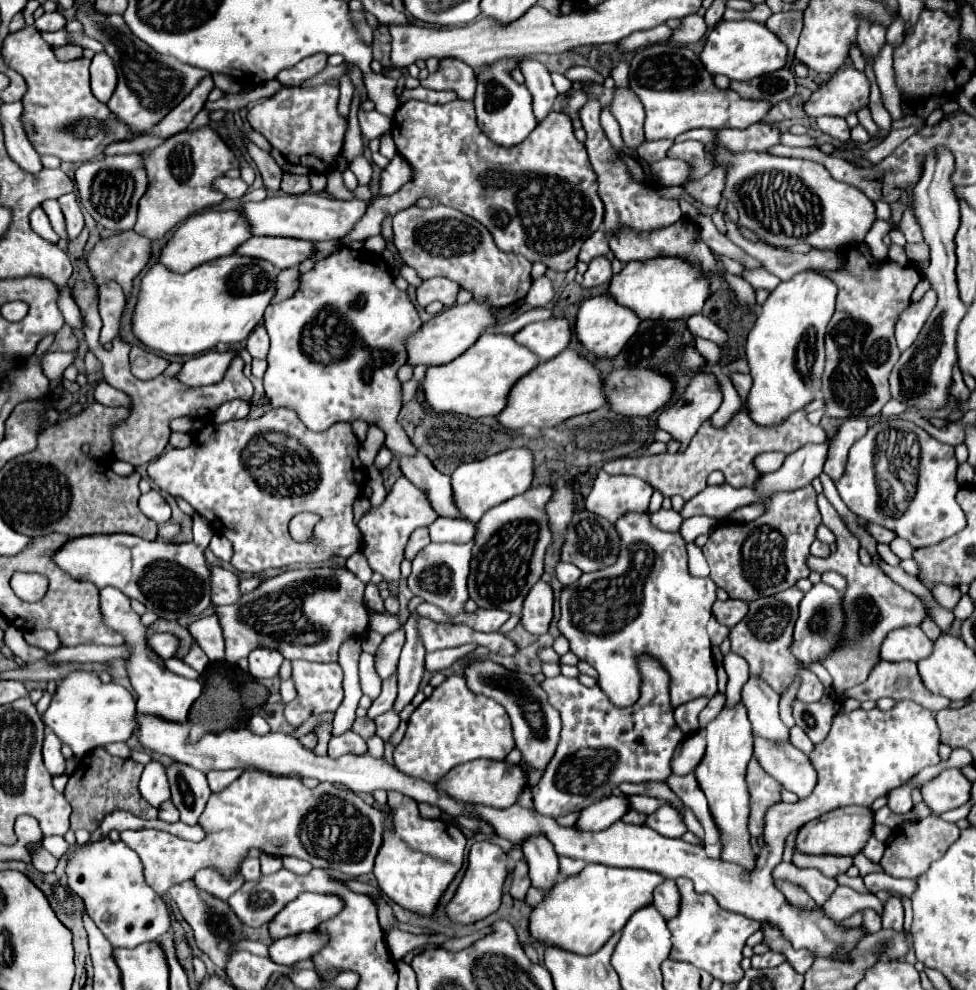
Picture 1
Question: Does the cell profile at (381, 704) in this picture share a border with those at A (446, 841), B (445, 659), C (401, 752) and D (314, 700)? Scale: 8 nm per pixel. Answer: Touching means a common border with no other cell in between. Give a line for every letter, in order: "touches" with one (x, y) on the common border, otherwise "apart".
A: apart
B: apart
C: apart
D: apart

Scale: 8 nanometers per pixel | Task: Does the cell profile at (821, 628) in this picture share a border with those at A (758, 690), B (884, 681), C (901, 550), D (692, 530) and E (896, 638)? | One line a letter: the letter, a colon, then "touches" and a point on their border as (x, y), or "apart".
A: apart
B: apart
C: apart
D: apart
E: apart

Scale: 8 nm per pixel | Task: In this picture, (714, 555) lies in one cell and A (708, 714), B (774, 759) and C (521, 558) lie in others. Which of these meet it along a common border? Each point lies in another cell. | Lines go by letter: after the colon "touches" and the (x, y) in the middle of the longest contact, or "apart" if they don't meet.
A: apart
B: apart
C: apart

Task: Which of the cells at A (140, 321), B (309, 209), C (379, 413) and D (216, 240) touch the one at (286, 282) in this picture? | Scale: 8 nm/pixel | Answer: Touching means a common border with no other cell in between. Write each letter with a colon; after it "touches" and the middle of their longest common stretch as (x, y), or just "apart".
A: touches (276, 285)
B: apart
C: touches (291, 295)
D: apart

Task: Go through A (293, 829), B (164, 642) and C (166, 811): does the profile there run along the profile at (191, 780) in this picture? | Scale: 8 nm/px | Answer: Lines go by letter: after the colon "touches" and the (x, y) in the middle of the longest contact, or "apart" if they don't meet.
A: touches (204, 808)
B: apart
C: touches (176, 808)

